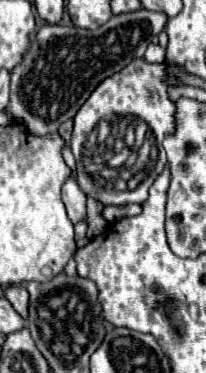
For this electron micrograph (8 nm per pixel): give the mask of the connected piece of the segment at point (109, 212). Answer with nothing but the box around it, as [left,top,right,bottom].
[101,205,141,223]

